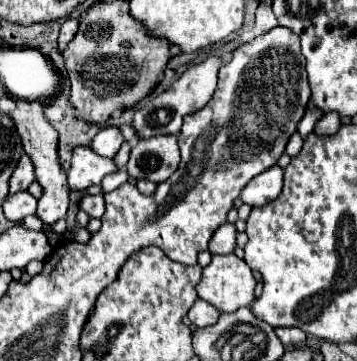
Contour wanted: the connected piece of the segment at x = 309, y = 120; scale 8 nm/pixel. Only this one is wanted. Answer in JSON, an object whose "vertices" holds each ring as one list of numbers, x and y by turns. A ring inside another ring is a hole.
{"vertices":[[307,109,307,113,305,113,303,119,301,119,301,137,303,137,303,139,313,131,313,127,315,127,315,123,317,123,317,119,319,119,321,115,323,115,323,113,319,113,319,109,317,109,317,113,313,113,311,109]]}

